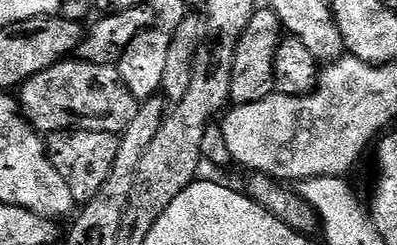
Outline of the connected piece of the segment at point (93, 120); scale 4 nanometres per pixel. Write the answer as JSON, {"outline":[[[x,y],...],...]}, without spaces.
{"outline":[[[63,60],[22,83],[20,105],[23,118],[43,136],[61,134],[64,130],[73,129],[121,135],[122,130],[128,128],[128,124],[132,124],[140,102],[132,96],[132,92],[128,92],[128,88],[122,83],[122,77],[118,75],[114,66],[101,66],[81,60]]]}

